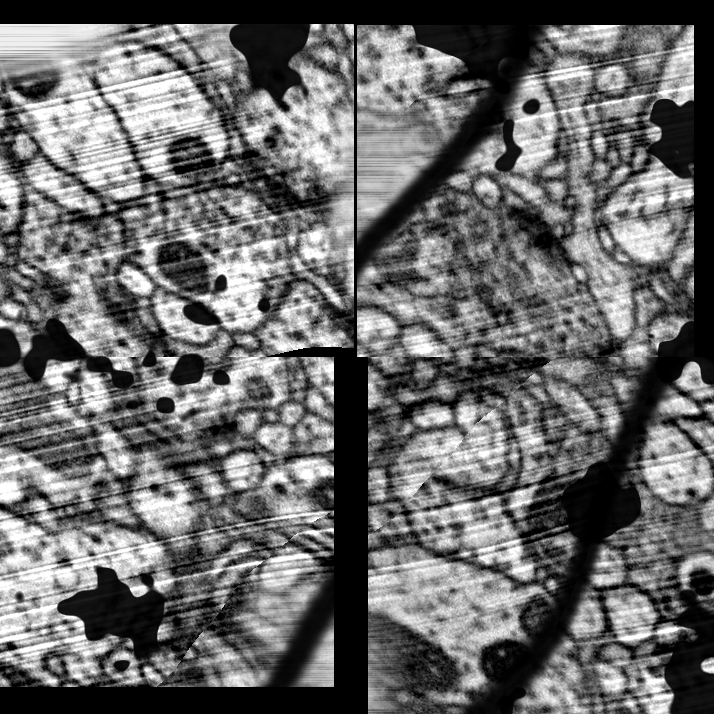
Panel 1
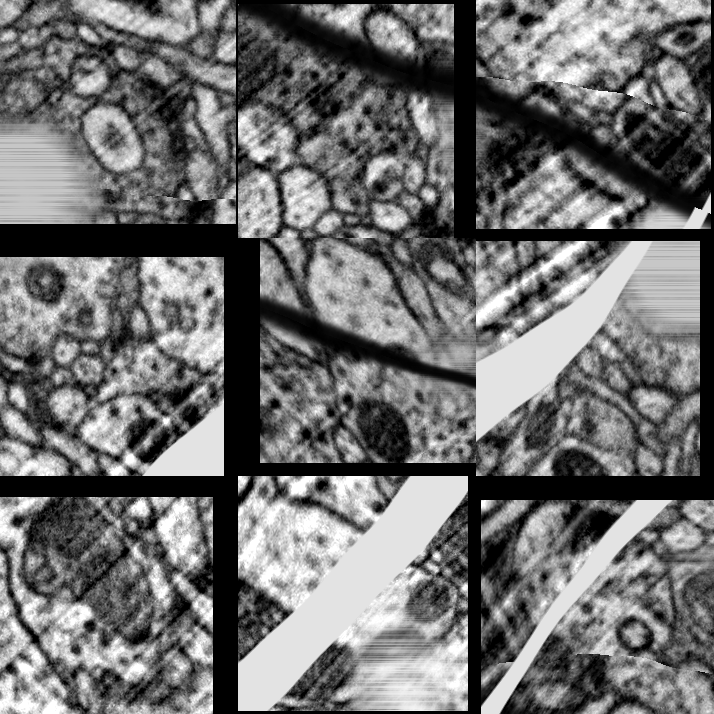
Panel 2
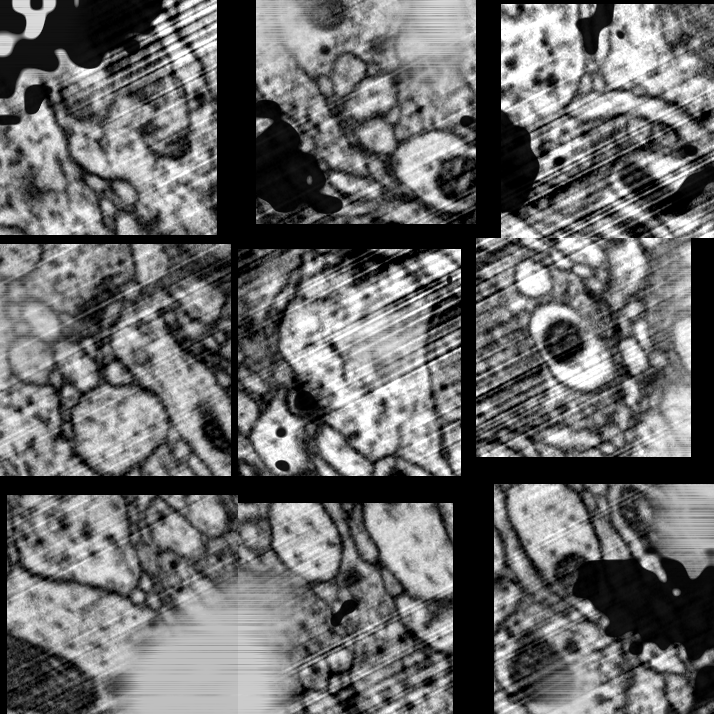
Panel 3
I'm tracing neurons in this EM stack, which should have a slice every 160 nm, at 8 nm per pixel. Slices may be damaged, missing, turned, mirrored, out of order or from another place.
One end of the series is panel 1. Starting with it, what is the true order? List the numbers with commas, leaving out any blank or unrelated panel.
1, 2, 3

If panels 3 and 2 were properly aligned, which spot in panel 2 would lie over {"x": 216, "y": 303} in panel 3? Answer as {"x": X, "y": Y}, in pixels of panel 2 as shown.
{"x": 679, "y": 62}

